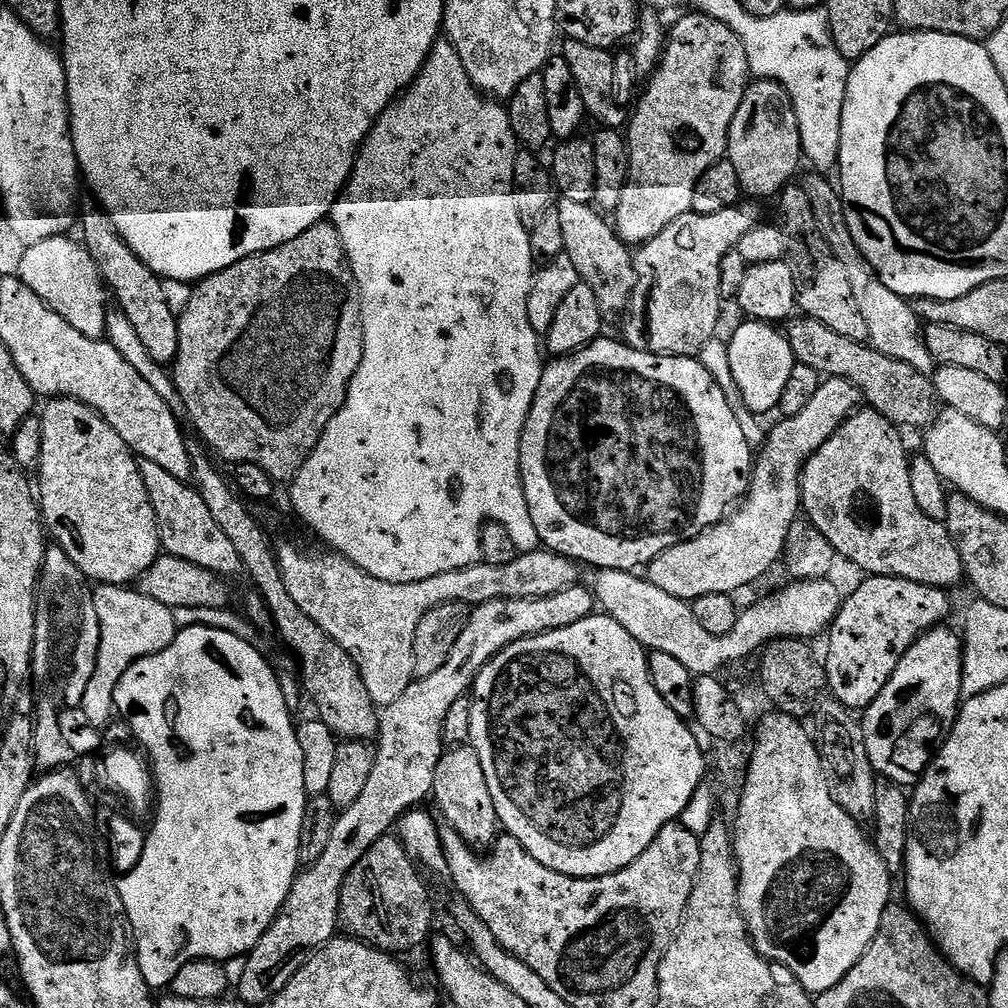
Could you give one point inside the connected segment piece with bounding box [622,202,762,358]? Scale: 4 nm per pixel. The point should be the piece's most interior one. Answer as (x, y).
(675, 308)

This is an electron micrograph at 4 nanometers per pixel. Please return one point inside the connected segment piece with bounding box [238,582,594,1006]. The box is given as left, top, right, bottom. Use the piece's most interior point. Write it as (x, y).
(410, 743)

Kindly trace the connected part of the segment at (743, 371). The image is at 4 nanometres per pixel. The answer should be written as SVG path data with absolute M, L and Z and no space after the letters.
M745 319L743 323L737 326L736 333L727 341L734 381L750 411L755 414L775 413L780 407L782 390L786 390L790 370L794 370L796 365L796 355L787 335L779 327L758 320Z

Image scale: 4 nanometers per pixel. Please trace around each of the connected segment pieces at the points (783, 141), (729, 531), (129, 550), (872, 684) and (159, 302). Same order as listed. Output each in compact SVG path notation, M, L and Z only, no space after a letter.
M756 80L749 83L742 106L738 106L734 122L730 122L726 159L738 170L740 191L745 197L776 198L793 183L792 175L799 170L800 160L802 164L800 131L790 94L786 94L778 82Z
M830 376L821 379L814 399L799 414L785 416L767 433L764 447L759 449L754 460L752 482L744 499L729 511L723 520L712 528L707 528L702 534L684 540L681 544L670 546L658 558L646 565L646 578L658 590L666 590L666 594L674 594L674 598L689 602L702 598L706 594L736 594L739 588L748 588L755 580L760 580L776 563L781 563L787 546L787 535L791 524L796 522L802 512L800 503L800 476L804 472L804 463L815 456L823 444L830 442L832 435L849 420L852 413L861 407L862 397L846 378Z
M52 398L45 404L48 405L44 408L44 416L41 415L39 417L40 425L42 426L42 454L40 455L40 467L38 469L38 475L40 475L38 503L47 535L51 539L53 536L56 539L53 541L55 541L59 548L66 550L66 554L70 554L70 562L74 562L74 566L78 566L82 570L82 574L88 576L89 581L95 582L97 585L118 584L121 586L128 586L133 582L139 581L140 575L146 570L150 570L152 563L162 555L162 549L160 547L160 531L156 525L154 506L146 494L146 486L142 482L142 474L140 473L137 457L134 455L132 449L128 447L128 444L122 442L119 434L90 406L67 398Z
M868 576L840 606L840 613L827 633L828 657L823 657L831 695L847 708L869 708L882 694L898 662L912 643L931 628L943 625L952 612L949 593L942 588L893 576Z
M93 206L81 220L78 220L78 228L80 224L80 232L82 243L90 254L90 258L95 260L101 276L109 293L116 292L116 300L119 311L126 314L126 318L130 318L134 330L138 330L138 338L142 338L142 343L146 345L146 350L154 358L154 362L168 366L173 363L178 354L178 326L180 325L177 313L170 310L170 306L166 306L166 294L164 293L164 281L154 274L154 270L150 270L150 266L146 266L146 262L142 262L142 258L138 258L138 254L134 254L134 250L130 250L130 246L126 246L126 242L118 234L112 219L108 217L99 207Z

